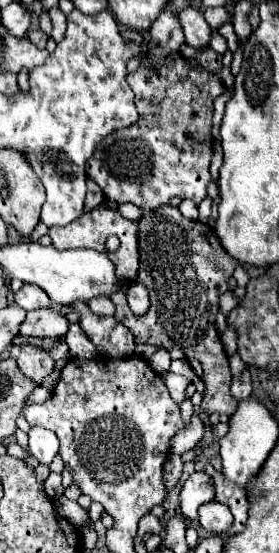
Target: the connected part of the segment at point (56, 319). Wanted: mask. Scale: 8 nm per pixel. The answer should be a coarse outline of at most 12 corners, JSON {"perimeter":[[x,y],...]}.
{"perimeter":[[44,308],[26,314],[20,334],[26,338],[60,338],[68,320]]}

